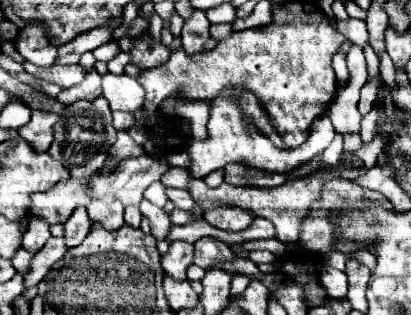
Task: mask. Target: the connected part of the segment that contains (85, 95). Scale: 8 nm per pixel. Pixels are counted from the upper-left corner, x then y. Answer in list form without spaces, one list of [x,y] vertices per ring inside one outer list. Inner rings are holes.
[[[90,70],[80,84],[76,84],[76,86],[72,86],[72,88],[68,88],[68,90],[62,90],[62,92],[56,96],[56,100],[58,100],[60,104],[66,104],[66,106],[68,106],[68,104],[72,104],[72,102],[76,102],[76,100],[88,100],[88,102],[92,102],[92,100],[96,100],[100,94],[102,94],[100,74],[98,74],[96,70]]]

